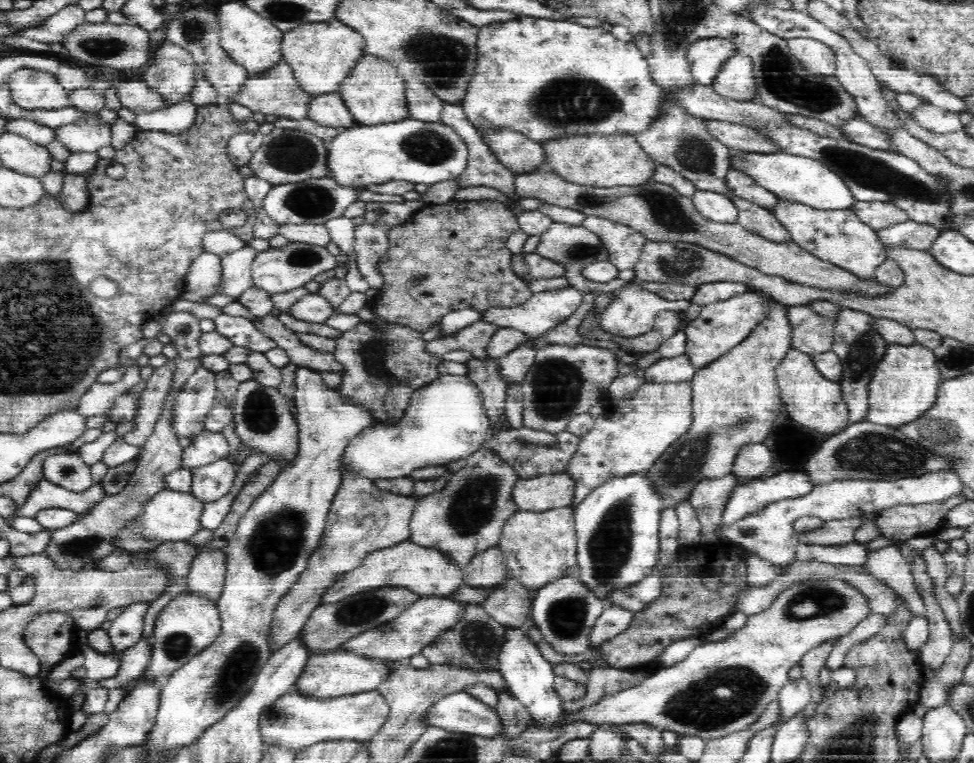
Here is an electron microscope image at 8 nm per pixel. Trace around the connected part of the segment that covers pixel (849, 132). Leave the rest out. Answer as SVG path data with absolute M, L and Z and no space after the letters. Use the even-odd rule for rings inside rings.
M862 117L854 118L844 126L837 126L837 129L844 135L846 140L856 144L876 150L897 151L893 150L891 140L883 130L878 130L876 126Z

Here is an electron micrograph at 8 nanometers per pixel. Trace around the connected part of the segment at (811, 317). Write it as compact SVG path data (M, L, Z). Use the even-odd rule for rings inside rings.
M790 306L789 323L793 327L792 348L814 354L833 351L833 321L814 313L810 306Z

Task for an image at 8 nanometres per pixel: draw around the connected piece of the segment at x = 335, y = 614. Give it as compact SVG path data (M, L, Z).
M382 586L364 590L358 594L343 598L340 602L322 604L313 610L311 617L299 632L301 643L309 650L309 654L331 653L340 649L342 643L350 639L352 635L362 631L380 628L391 620L394 620L402 611L410 605L418 602L420 595L406 587Z

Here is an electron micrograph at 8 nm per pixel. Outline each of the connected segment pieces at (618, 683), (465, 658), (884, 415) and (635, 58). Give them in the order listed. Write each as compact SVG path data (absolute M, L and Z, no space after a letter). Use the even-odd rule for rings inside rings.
M648 664L638 665L633 668L619 669L610 666L593 667L587 672L587 693L576 700L564 700L562 707L566 712L582 710L591 703L598 702L600 698L616 692L622 692L629 687L642 684L651 667Z
M464 603L458 622L450 629L443 631L422 649L422 654L429 660L430 664L442 665L443 663L456 663L462 667L498 668L499 648L503 644L503 624L496 622L482 607L476 603Z
M920 343L908 345L888 344L886 353L877 364L869 384L867 399L870 403L870 410L868 410L865 421L898 429L906 422L921 418L936 402L942 381L943 378L937 368L937 358L932 349L922 346Z
M518 16L516 20L481 26L477 36L477 49L477 68L474 77L468 85L465 97L462 102L459 102L464 108L463 111L466 117L475 125L477 130L485 129L486 127L509 127L539 143L544 139L559 138L572 133L608 135L625 132L636 137L636 134L640 134L642 130L650 127L650 124L662 112L660 108L666 104L666 96L662 92L662 87L652 82L648 63L644 59L642 51L632 42L618 40L608 31L606 25L586 27L572 22L572 20L562 19L560 17L536 18Z

